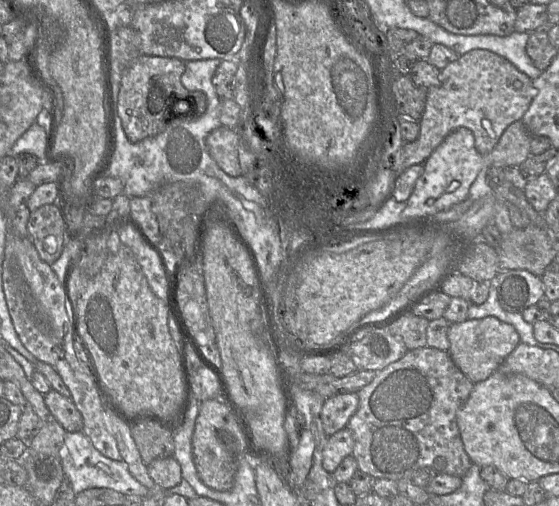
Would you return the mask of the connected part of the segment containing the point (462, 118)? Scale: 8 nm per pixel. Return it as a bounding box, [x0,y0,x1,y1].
[402,49,537,169]

